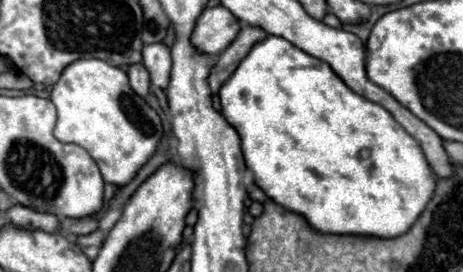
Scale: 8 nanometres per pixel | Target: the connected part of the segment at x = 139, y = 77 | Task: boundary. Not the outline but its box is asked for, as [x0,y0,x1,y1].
[128,65,150,97]

